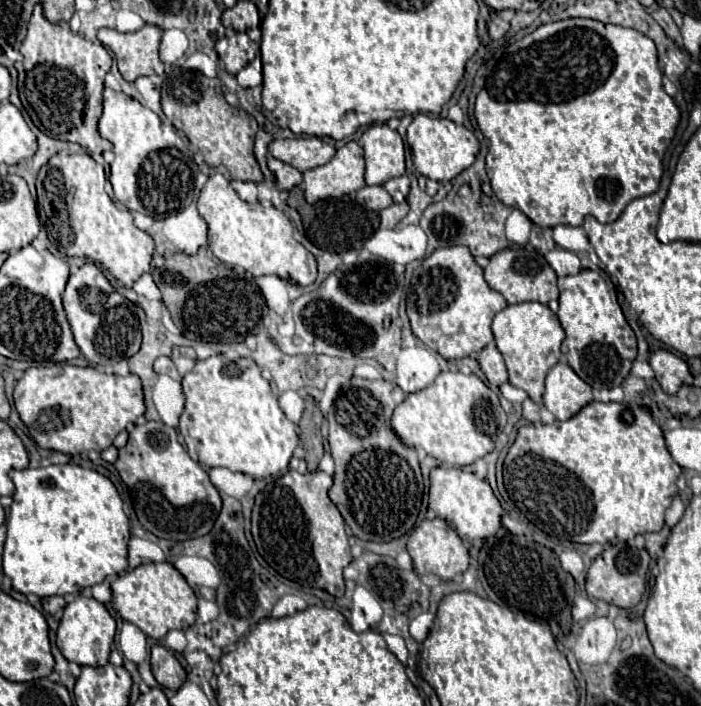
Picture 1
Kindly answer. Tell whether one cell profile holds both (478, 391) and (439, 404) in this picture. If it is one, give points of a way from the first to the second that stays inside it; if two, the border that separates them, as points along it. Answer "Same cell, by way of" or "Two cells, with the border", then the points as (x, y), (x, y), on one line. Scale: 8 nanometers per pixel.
Same cell, by way of (455, 388)

